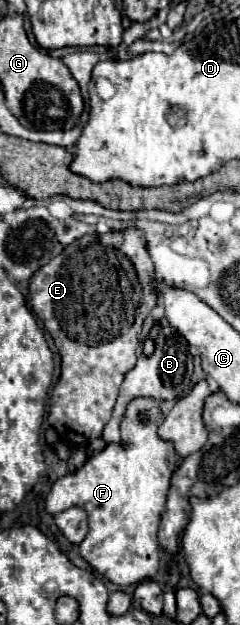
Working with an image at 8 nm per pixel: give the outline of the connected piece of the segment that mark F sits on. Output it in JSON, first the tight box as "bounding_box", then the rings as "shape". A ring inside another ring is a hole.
{"bounding_box":[45,398,179,586],"shape":[[[135,398],[121,422],[121,442],[107,444],[105,450],[87,458],[79,470],[59,478],[45,500],[51,514],[71,506],[87,510],[89,534],[79,544],[79,552],[99,574],[119,586],[139,584],[159,570],[157,528],[165,510],[169,482],[179,462],[173,444],[157,436],[161,422],[163,416],[155,400]],[[139,414],[145,414],[147,420],[141,422]]]}

